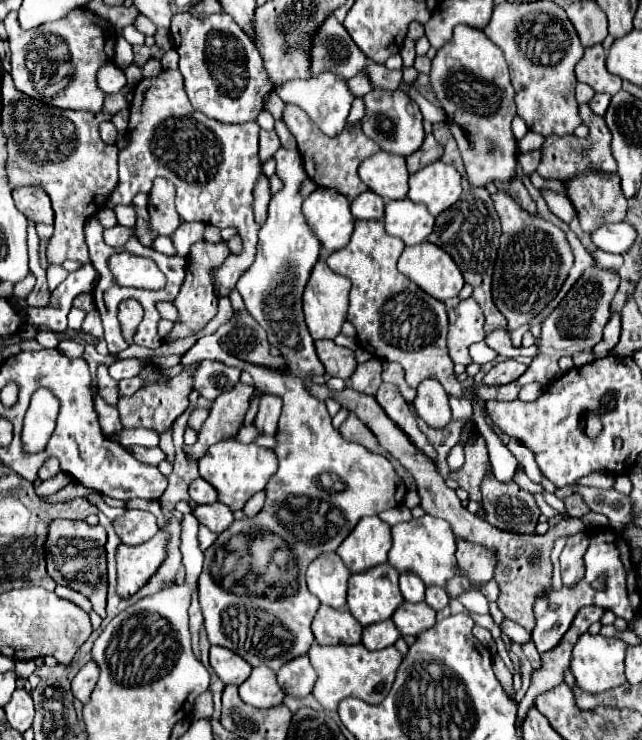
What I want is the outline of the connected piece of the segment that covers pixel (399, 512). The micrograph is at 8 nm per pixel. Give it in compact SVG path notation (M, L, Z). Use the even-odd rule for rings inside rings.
M401 504L401 506L395 506L395 508L391 508L391 510L381 512L381 514L379 514L379 518L393 526L393 524L405 522L405 520L409 520L409 518L413 518L413 516L411 516L411 510L407 510L407 508Z

